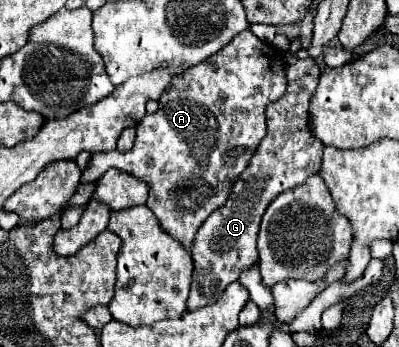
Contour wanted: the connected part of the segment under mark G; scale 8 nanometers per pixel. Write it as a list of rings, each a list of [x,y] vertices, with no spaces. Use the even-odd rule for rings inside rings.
[[[287,57],[285,59],[285,79],[289,79],[289,87],[285,91],[285,95],[273,103],[269,103],[269,107],[265,109],[265,117],[267,117],[267,133],[263,137],[263,141],[259,143],[259,147],[255,149],[247,169],[239,175],[237,183],[233,185],[233,191],[225,203],[225,207],[219,207],[217,211],[213,211],[209,215],[209,219],[199,227],[195,239],[193,239],[193,247],[191,247],[191,257],[195,263],[193,269],[193,283],[191,283],[191,293],[187,299],[187,309],[195,311],[199,307],[205,305],[213,305],[225,291],[225,287],[233,281],[239,279],[239,275],[247,269],[251,269],[257,263],[257,233],[259,233],[259,223],[261,217],[265,213],[265,209],[269,207],[269,203],[283,191],[295,189],[297,185],[305,183],[307,177],[319,173],[321,169],[321,157],[323,157],[323,143],[319,143],[319,139],[315,139],[307,127],[309,123],[309,99],[315,93],[317,85],[319,85],[319,75],[321,69],[313,59],[299,59],[299,57]]]

